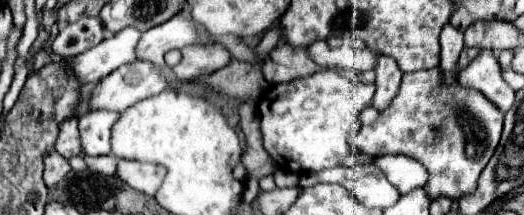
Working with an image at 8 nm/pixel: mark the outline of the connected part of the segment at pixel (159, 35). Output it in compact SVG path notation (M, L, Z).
M173 16L171 20L147 30L139 42L139 60L149 60L157 66L165 66L165 52L173 48L185 48L197 44L201 32L187 16Z

